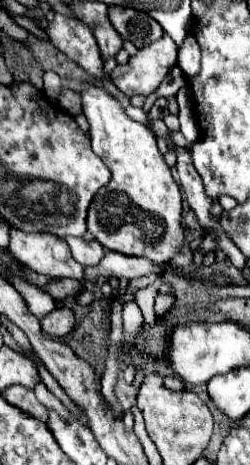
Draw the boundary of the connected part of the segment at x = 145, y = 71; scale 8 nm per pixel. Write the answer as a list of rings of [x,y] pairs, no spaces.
[[[169,35],[137,51],[125,65],[113,69],[113,83],[127,95],[153,93],[163,77],[177,65],[177,45]]]

